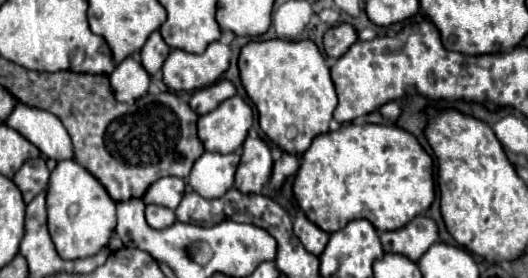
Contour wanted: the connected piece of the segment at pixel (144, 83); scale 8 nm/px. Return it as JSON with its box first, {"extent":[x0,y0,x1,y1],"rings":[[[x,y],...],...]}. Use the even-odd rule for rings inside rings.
{"extent":[110,58,150,102],"rings":[[[126,58],[110,74],[110,84],[118,102],[136,102],[148,94],[150,74],[142,70],[142,64],[136,58]]]}

